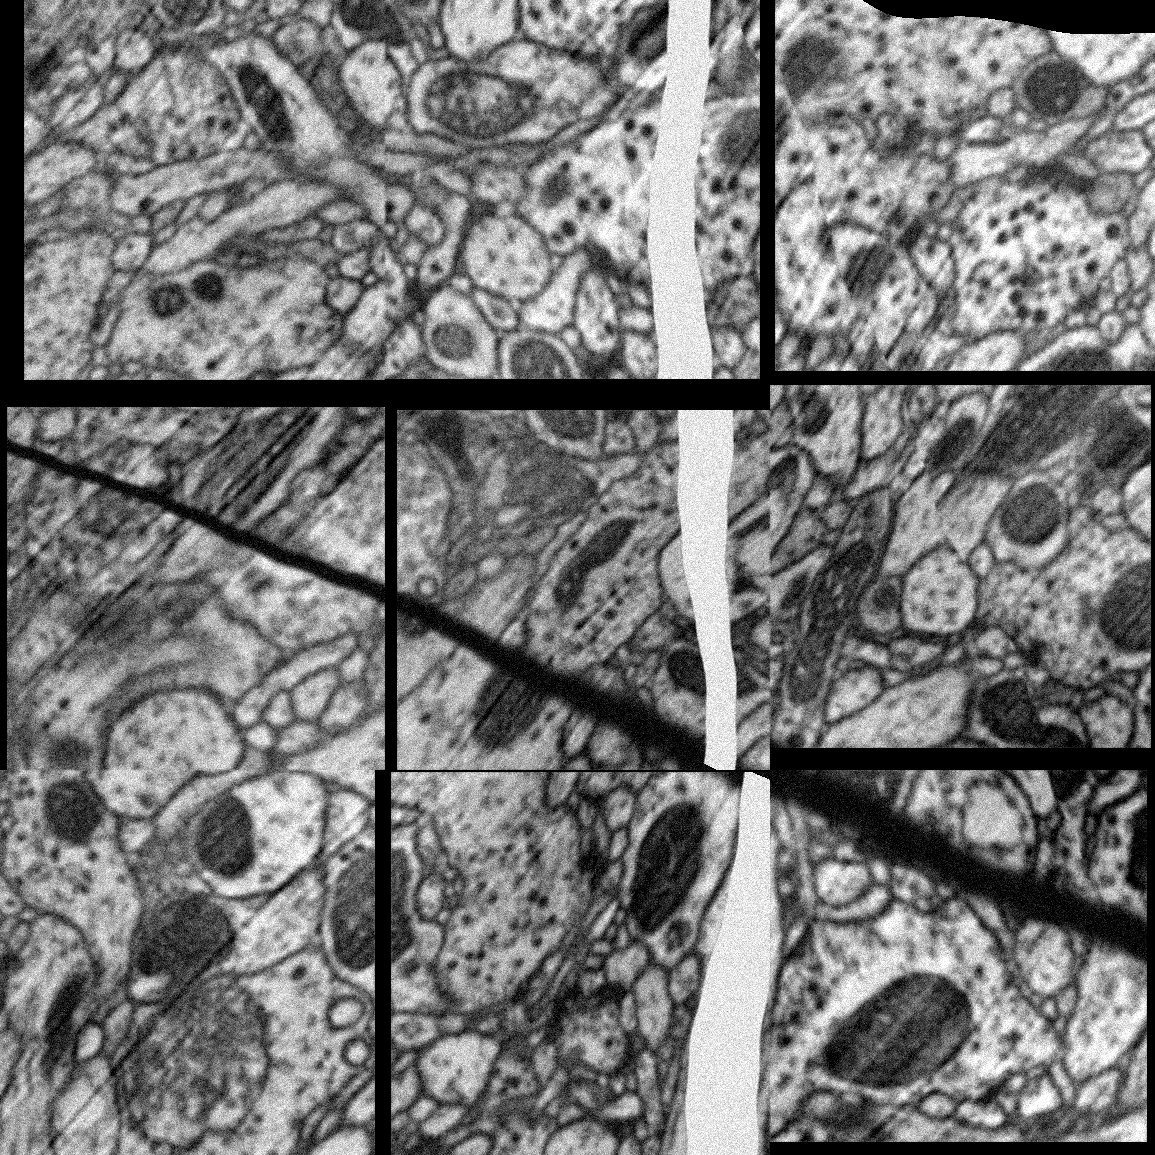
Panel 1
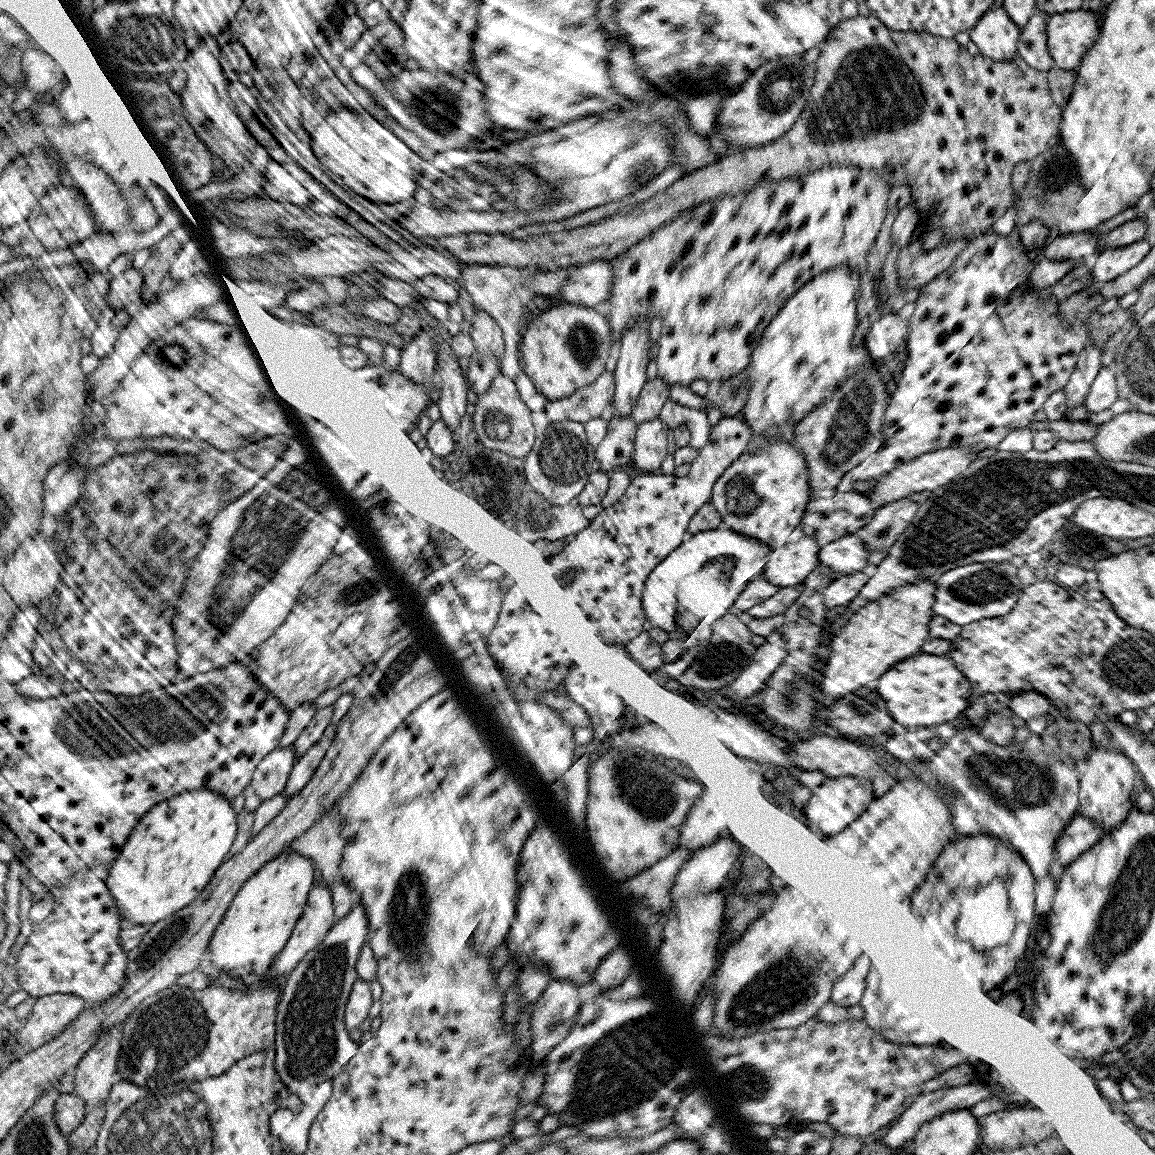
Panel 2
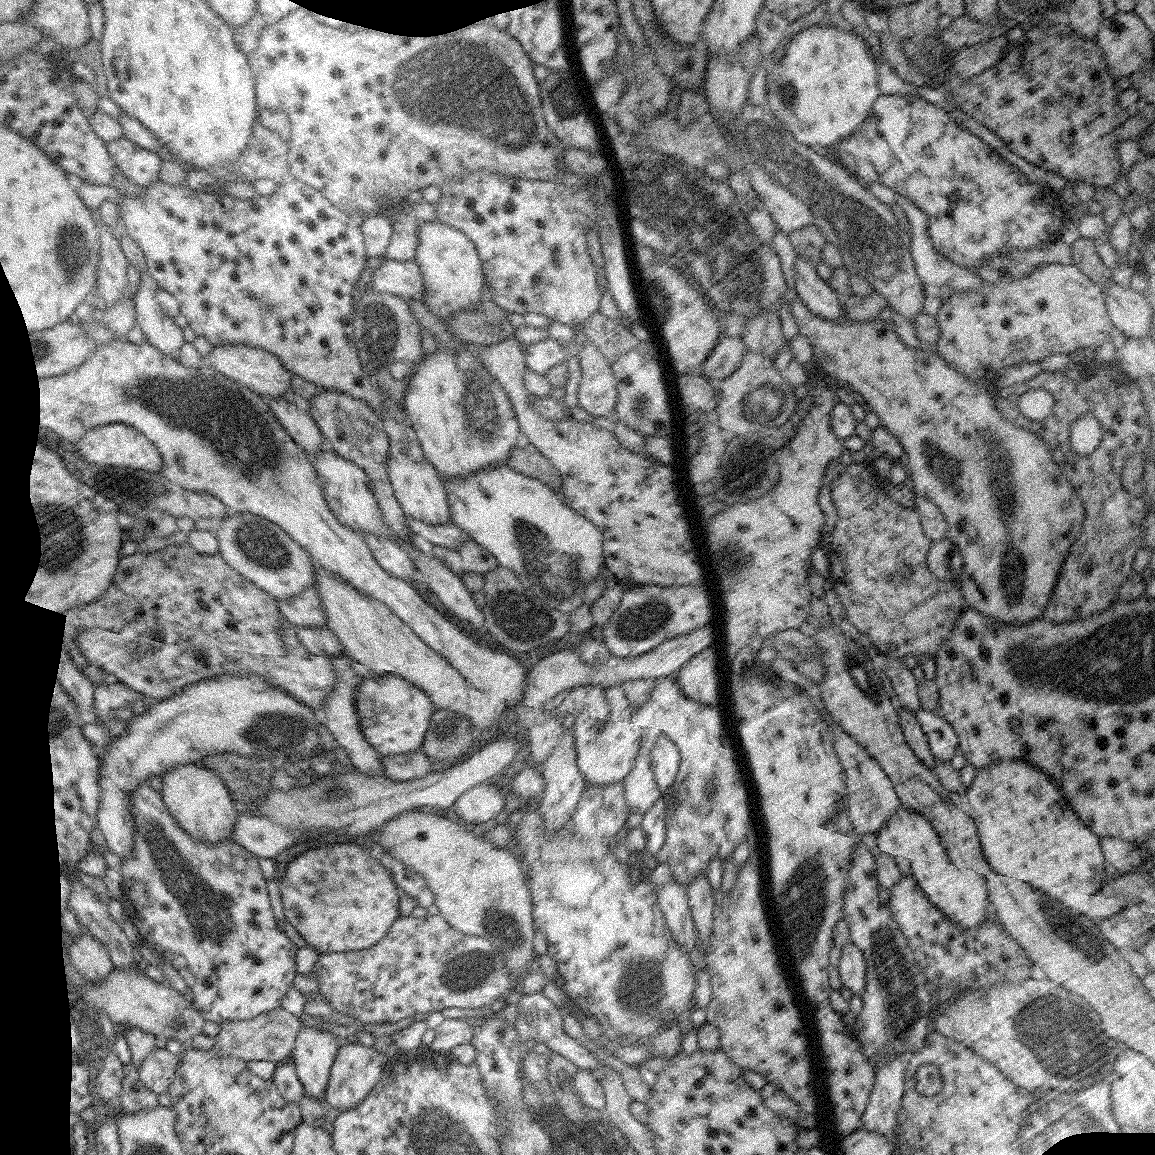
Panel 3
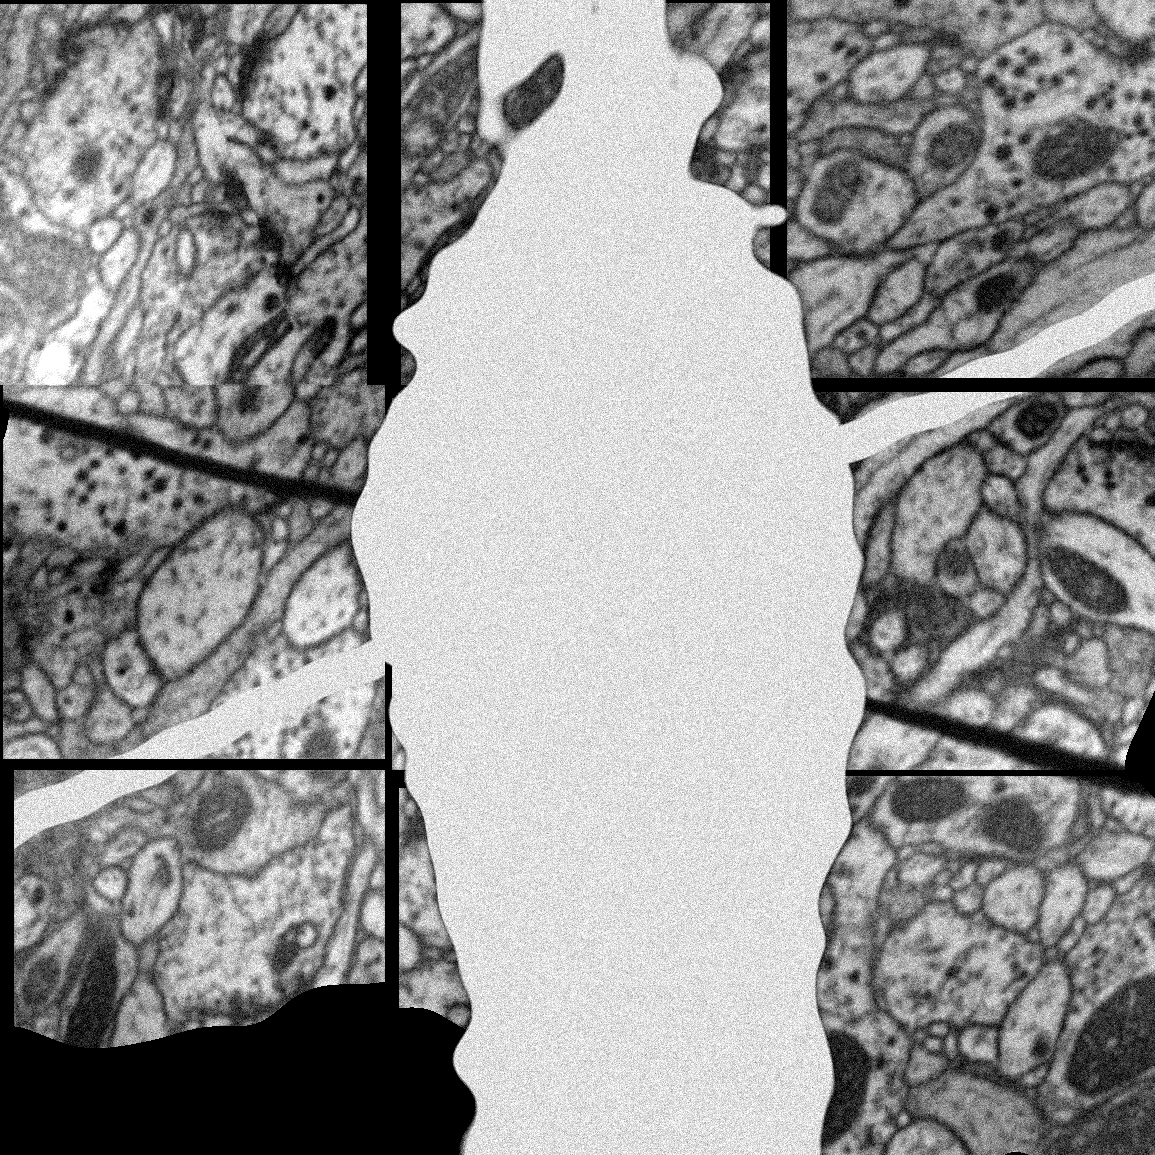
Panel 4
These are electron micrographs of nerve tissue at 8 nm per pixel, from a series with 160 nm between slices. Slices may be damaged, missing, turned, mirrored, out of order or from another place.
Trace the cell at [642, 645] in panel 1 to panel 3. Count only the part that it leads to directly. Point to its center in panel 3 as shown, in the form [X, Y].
[603, 608]

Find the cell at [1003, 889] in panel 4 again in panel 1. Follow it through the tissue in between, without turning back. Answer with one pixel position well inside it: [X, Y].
[1045, 960]

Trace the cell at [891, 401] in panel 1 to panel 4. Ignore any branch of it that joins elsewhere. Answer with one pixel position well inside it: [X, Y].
[897, 293]

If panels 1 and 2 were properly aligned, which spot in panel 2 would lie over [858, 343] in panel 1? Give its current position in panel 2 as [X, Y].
[794, 458]

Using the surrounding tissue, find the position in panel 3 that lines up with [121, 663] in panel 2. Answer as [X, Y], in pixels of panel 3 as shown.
[1105, 570]

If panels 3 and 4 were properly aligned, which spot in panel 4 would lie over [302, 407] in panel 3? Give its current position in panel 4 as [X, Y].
[1017, 242]

